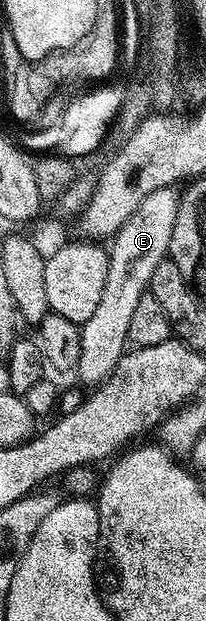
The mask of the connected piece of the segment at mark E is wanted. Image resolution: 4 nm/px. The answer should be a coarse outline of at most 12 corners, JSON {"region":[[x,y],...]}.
{"region":[[152,191],[114,235],[104,295],[80,327],[91,389],[126,351],[169,256],[179,194]]}

